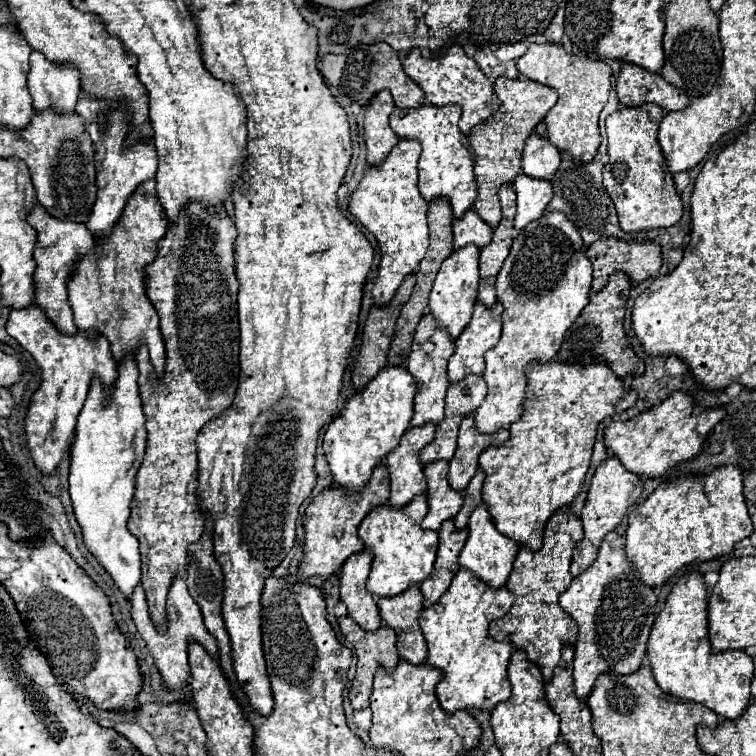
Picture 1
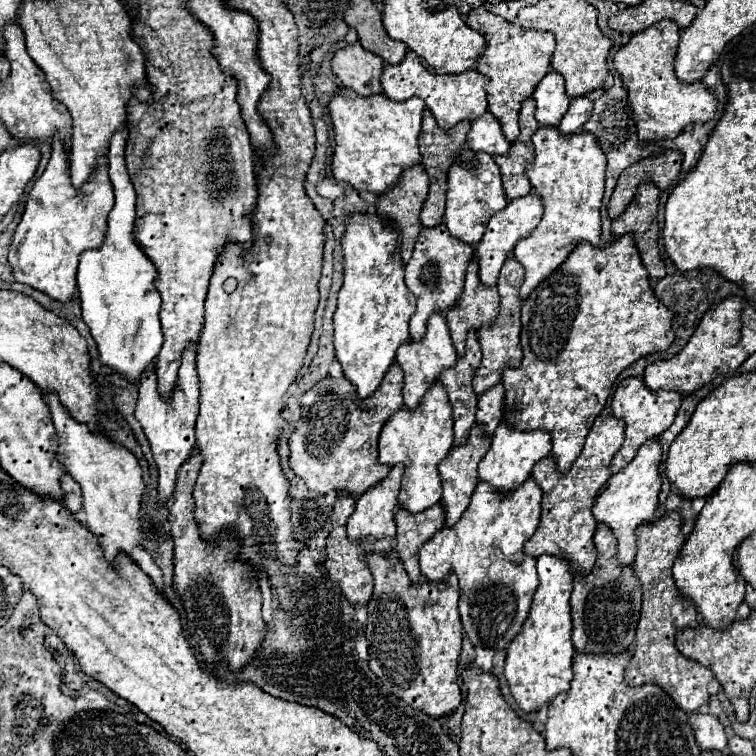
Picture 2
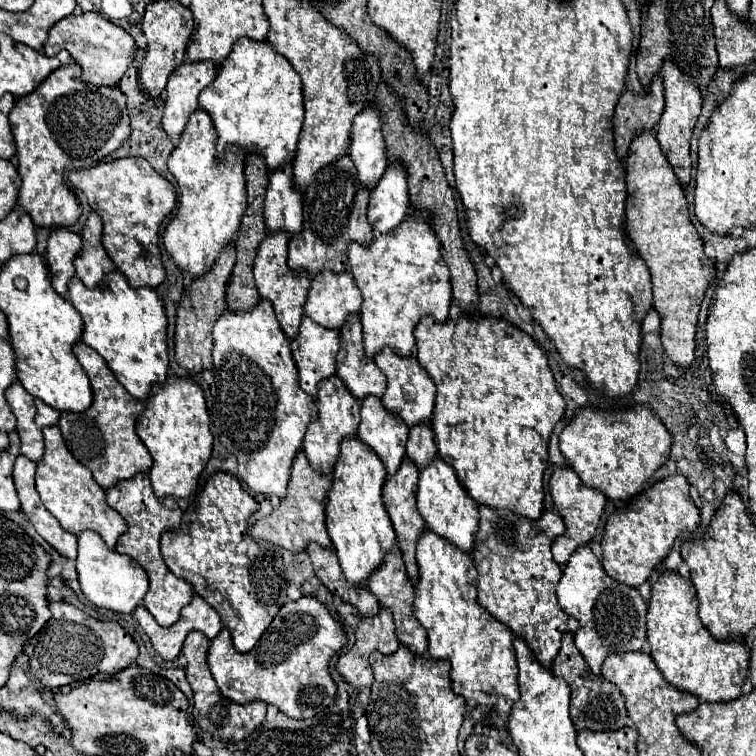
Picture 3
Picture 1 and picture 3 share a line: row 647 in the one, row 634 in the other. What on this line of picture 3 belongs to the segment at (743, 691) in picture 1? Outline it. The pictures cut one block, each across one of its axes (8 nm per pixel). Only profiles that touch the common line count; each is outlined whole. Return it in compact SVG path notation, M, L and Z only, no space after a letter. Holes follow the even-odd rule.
M664 572L656 578L652 584L652 600L648 604L648 644L650 644L650 656L654 658L656 666L660 668L662 676L676 688L684 690L686 694L696 696L700 702L732 702L742 696L742 686L748 678L748 650L744 642L718 642L712 638L712 634L704 628L704 624L698 618L698 602L696 592L690 580L684 580L676 572Z

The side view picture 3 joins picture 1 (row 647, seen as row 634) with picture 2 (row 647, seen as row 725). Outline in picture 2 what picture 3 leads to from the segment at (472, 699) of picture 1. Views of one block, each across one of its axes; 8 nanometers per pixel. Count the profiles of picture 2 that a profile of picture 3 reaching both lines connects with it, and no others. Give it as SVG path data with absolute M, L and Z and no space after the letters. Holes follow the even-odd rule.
M528 478L522 486L518 486L512 494L498 494L488 484L478 484L472 502L462 514L462 518L450 526L442 528L428 540L420 550L420 570L426 582L440 582L454 572L460 582L460 614L462 624L468 640L474 646L490 648L490 650L504 650L522 630L524 620L528 618L528 610L532 604L532 596L538 586L536 576L536 558L524 554L524 544L534 536L540 524L540 486Z

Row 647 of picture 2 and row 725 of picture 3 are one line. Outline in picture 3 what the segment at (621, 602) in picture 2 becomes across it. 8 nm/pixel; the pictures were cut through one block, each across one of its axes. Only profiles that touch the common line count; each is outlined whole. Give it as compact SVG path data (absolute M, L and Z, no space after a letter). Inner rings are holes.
M564 634L562 636L562 648L558 652L558 656L554 658L552 664L552 672L556 678L562 678L568 682L570 690L572 690L572 700L570 700L570 716L572 722L576 726L578 732L588 730L588 732L608 732L608 730L620 730L630 726L628 724L628 714L624 708L624 696L620 694L620 690L614 688L606 688L606 680L602 676L594 676L588 668L588 664L584 662L582 654L578 652L572 634Z

